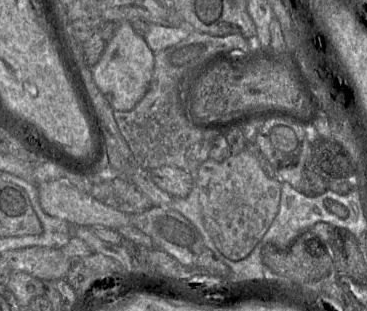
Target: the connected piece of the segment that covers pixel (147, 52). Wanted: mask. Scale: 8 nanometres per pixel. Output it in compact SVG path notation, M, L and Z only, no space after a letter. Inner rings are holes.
M130 21L119 22L100 59L92 67L92 77L114 110L129 111L148 90L154 69L155 53L144 37L137 35Z

